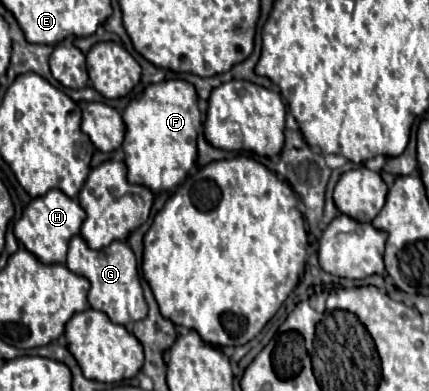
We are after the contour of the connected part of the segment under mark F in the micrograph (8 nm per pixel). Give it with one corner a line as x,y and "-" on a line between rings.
178,78
164,80
164,82
158,82
158,84
150,84
150,86
146,86
146,90
140,98
130,100
122,118
124,118
124,124
126,124
126,136
124,136
122,150
126,154
124,162
126,162
126,168
128,168
126,176
128,176
130,184
142,184
142,186
150,188
152,192
162,190
162,188
168,190
168,188
178,186
186,178
190,166
196,160
196,138
198,138
198,132
202,128
196,88
190,82
178,80

